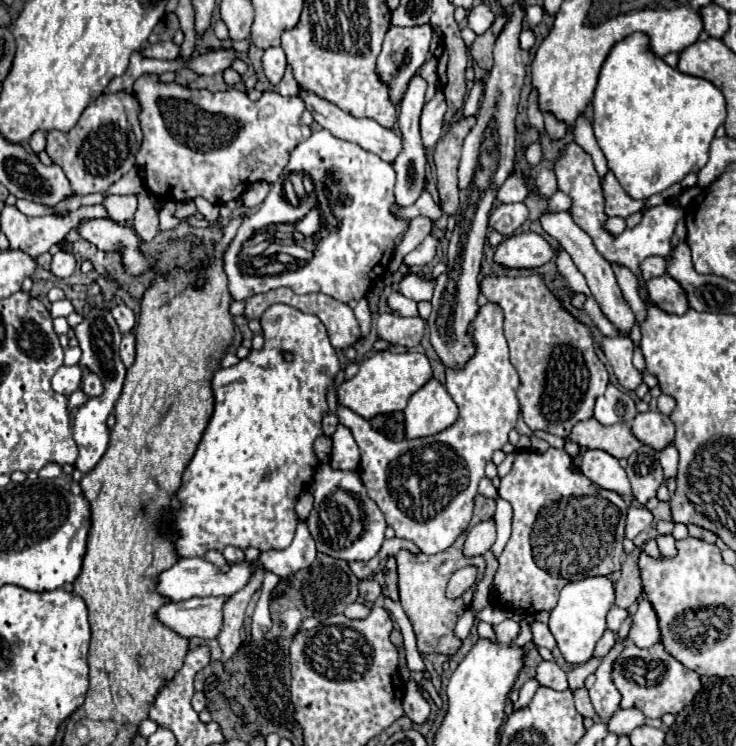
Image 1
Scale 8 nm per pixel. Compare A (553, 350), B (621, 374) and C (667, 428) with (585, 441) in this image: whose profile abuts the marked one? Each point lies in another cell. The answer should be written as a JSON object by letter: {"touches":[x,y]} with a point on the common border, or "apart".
{"A":{"touches":[575,424]},"B":"apart","C":{"touches":[634,434]}}

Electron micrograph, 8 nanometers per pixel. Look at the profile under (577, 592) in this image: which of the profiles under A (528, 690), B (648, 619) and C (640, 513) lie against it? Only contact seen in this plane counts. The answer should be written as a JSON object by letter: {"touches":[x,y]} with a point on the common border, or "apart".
{"A":"apart","B":"apart","C":"apart"}

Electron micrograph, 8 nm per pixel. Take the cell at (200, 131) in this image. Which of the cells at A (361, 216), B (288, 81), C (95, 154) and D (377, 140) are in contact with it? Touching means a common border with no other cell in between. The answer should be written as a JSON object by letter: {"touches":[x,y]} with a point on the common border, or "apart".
{"A":{"touches":[290,158]},"B":{"touches":[285,96]},"C":{"touches":[139,126]},"D":{"touches":[303,101]}}

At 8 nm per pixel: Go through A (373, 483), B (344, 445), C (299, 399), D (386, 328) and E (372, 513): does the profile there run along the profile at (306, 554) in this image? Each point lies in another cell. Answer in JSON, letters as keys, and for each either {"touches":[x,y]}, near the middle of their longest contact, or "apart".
{"A":"apart","B":"apart","C":{"touches":[286,546]},"D":"apart","E":{"touches":[311,536]}}

